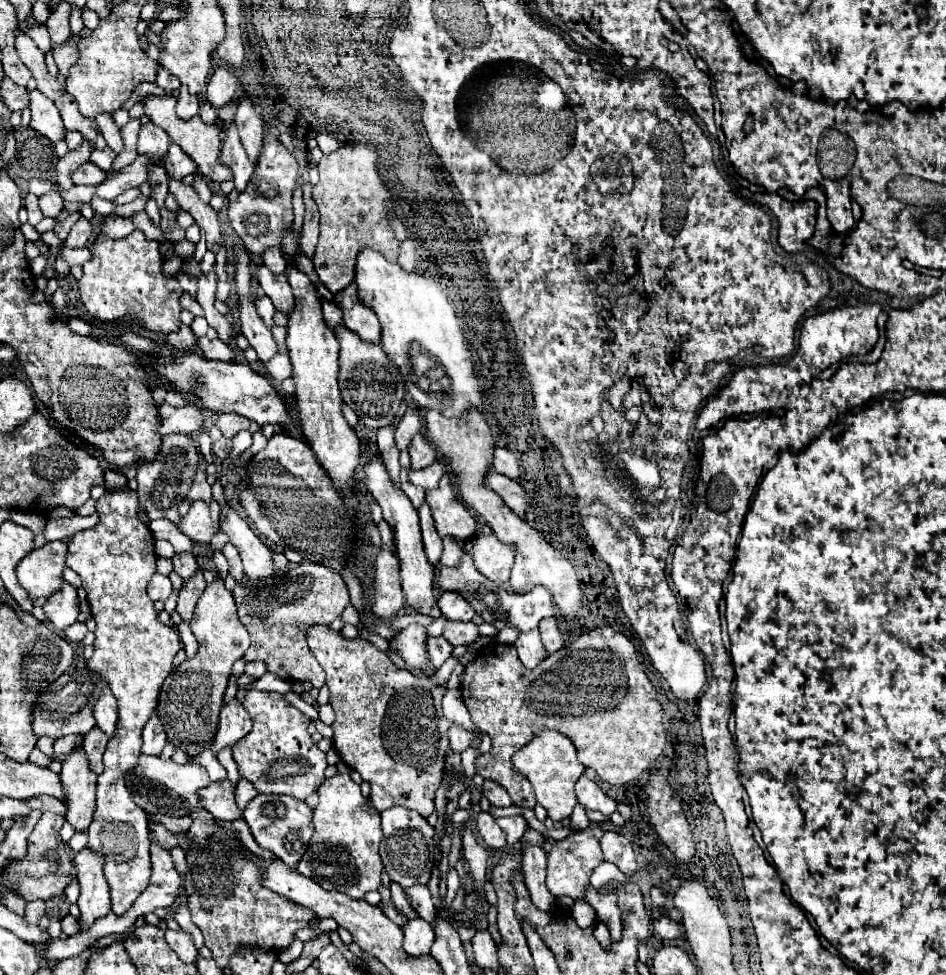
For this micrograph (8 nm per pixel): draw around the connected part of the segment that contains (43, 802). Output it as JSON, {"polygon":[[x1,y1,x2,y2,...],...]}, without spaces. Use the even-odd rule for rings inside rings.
{"polygon":[[35,796,35,798,29,798,25,800,25,804,29,804,31,808,39,808,43,812,59,812,59,814,65,814,65,804,59,802,57,798,51,798,51,796]]}

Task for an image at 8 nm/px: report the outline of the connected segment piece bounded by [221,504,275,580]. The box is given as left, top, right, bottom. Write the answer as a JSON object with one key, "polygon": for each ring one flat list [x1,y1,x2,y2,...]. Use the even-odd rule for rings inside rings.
{"polygon":[[229,504,221,506,221,530,229,536,231,544,239,550,247,578,265,580,275,576,275,568,271,562,273,552,263,544,263,540]]}

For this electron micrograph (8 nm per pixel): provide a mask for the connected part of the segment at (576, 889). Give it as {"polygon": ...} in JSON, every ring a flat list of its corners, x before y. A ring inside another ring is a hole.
{"polygon":[[591,824,587,830,571,832,565,840,559,840,551,852,547,854,547,888,553,896,571,896,573,900,585,898,585,888,589,884,589,876,595,866,603,862,599,840,603,836,603,830,597,824]]}

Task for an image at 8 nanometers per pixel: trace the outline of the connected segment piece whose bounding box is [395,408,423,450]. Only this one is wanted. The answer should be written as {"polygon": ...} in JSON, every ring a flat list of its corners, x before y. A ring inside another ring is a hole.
{"polygon":[[411,408,405,412,405,416,401,418,397,430,395,430,395,444,399,450,405,450,411,442,411,438,421,432,423,426,421,426,421,416,417,412,413,412]]}

